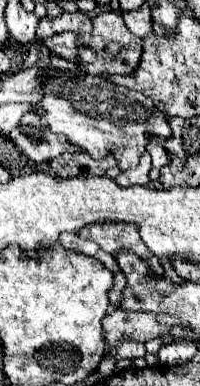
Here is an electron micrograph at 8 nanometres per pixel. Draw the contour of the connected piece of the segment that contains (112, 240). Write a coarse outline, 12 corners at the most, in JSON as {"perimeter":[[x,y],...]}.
{"perimeter":[[136,223],[86,225],[80,237],[108,253],[124,247],[146,261],[156,275],[164,269],[140,239]]}

